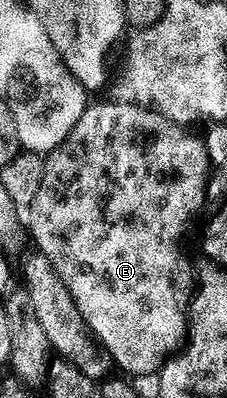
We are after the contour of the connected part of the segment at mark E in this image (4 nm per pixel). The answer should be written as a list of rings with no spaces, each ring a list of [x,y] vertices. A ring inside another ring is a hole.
[[[107,102],[108,104],[89,103],[73,128],[66,134],[65,140],[44,156],[42,186],[38,186],[38,195],[26,209],[26,232],[36,243],[35,247],[52,263],[58,278],[70,290],[74,306],[88,323],[88,329],[96,335],[102,346],[112,356],[112,363],[121,368],[129,377],[148,376],[159,373],[160,367],[169,356],[173,355],[185,343],[188,330],[188,305],[194,295],[194,272],[188,269],[188,260],[180,249],[180,239],[188,228],[192,215],[204,204],[204,195],[210,192],[210,157],[207,143],[188,133],[187,127],[175,124],[162,114],[152,112],[137,104]]]

